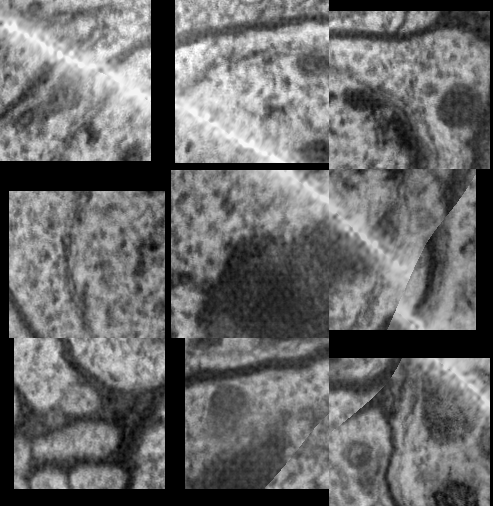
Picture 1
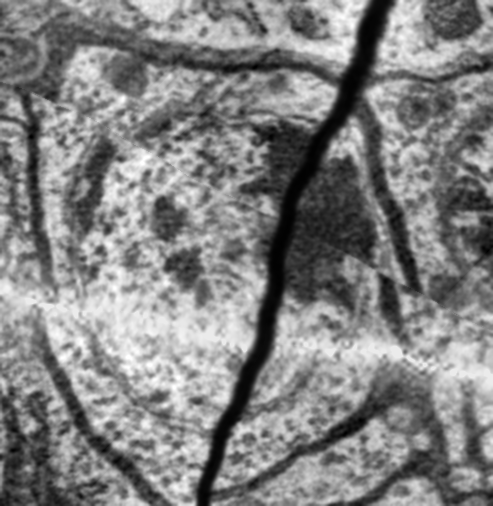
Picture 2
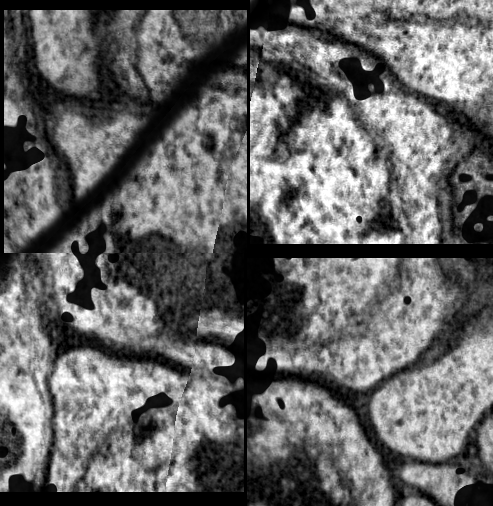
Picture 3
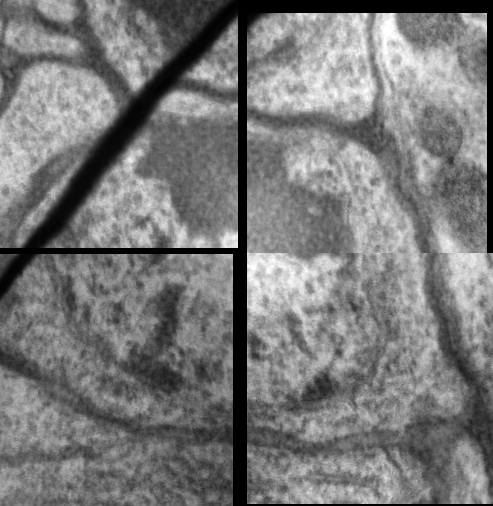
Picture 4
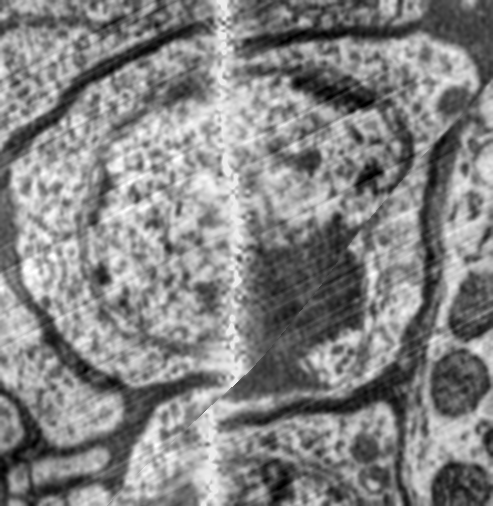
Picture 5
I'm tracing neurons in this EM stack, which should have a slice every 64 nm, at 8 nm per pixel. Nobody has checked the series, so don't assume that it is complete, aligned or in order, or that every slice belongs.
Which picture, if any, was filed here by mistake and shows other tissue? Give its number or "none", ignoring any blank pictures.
none

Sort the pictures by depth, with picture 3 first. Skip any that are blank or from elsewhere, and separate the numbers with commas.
3, 4, 5, 2, 1

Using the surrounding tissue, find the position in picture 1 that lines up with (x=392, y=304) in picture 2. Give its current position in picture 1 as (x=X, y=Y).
(x=203, y=376)

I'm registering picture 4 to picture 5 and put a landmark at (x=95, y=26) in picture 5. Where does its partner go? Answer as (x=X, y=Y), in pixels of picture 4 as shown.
(x=67, y=453)

